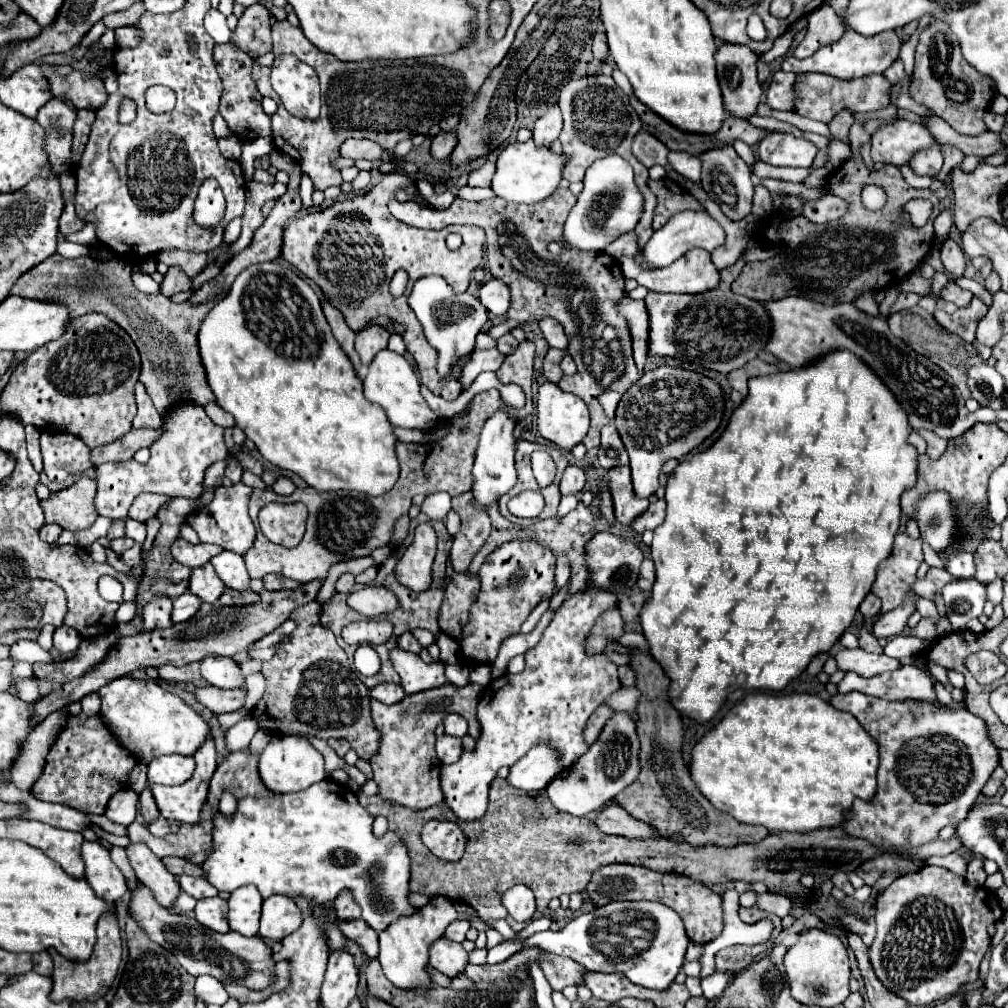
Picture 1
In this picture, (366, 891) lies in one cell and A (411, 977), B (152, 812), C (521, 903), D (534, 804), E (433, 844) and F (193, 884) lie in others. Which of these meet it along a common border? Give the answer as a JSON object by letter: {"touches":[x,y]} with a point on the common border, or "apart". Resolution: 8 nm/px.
{"A":{"touches":[397,918]},"B":"apart","C":"apart","D":{"touches":[408,855]},"E":"apart","F":{"touches":[212,884]}}

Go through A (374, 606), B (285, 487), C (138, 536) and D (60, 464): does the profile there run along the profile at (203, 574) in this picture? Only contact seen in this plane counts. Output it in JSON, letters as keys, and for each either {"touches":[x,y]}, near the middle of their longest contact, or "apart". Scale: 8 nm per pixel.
{"A":"apart","B":"apart","C":"apart","D":"apart"}

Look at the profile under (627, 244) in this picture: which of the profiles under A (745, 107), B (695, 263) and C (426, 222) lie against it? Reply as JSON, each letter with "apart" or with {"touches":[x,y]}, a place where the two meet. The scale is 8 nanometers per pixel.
{"A":"apart","B":{"touches":[629,256]},"C":{"touches":[611,256]}}

